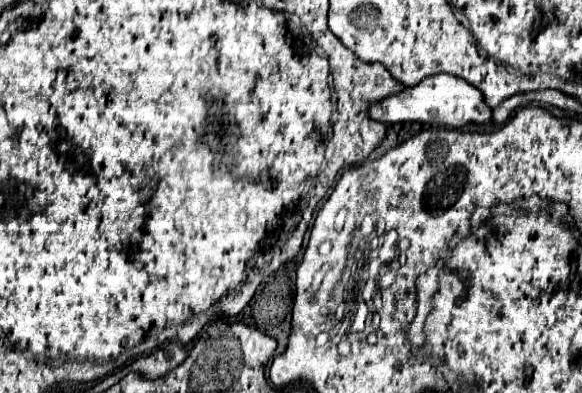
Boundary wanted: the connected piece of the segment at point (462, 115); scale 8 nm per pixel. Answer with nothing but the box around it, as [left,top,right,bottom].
[370,74,492,128]

